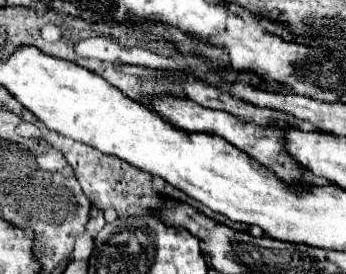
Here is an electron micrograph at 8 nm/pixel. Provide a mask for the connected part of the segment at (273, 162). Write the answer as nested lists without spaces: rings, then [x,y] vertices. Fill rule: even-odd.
[[[163,95],[163,97],[151,97],[149,99],[151,107],[157,111],[157,115],[161,115],[169,125],[193,133],[193,131],[201,131],[201,133],[209,133],[209,135],[219,135],[225,141],[229,141],[231,145],[239,147],[241,151],[245,151],[249,157],[253,157],[255,161],[259,161],[263,167],[267,167],[269,171],[273,171],[281,181],[285,183],[303,183],[303,167],[287,153],[285,149],[285,135],[281,129],[269,129],[269,127],[259,127],[255,123],[245,123],[239,117],[227,113],[227,111],[219,111],[219,109],[207,109],[197,105],[191,99],[179,99],[179,97],[171,97],[171,95]]]

